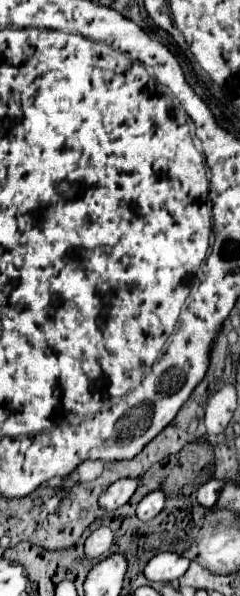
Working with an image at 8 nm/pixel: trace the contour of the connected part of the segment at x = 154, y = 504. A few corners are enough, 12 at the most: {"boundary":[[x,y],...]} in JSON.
{"boundary":[[162,491],[150,493],[136,507],[140,521],[150,521],[162,511]]}

